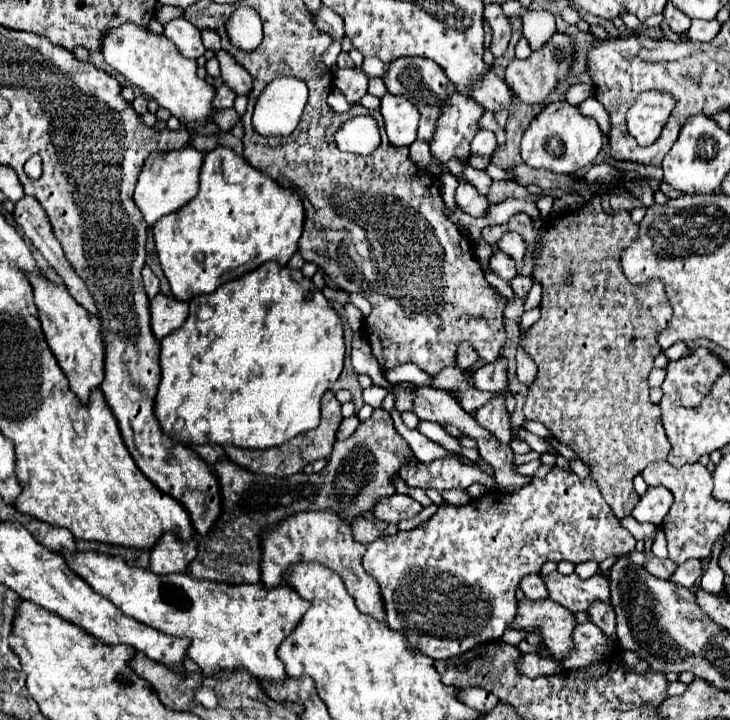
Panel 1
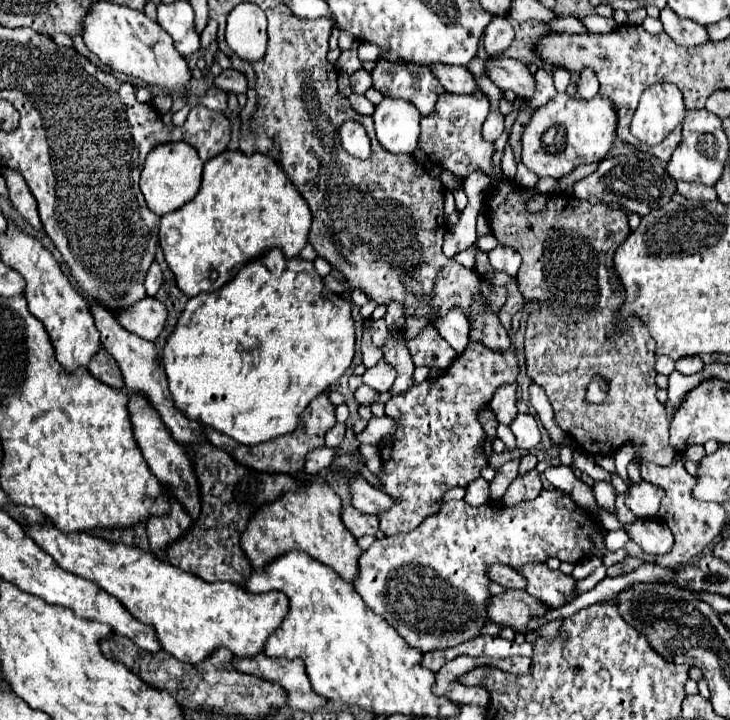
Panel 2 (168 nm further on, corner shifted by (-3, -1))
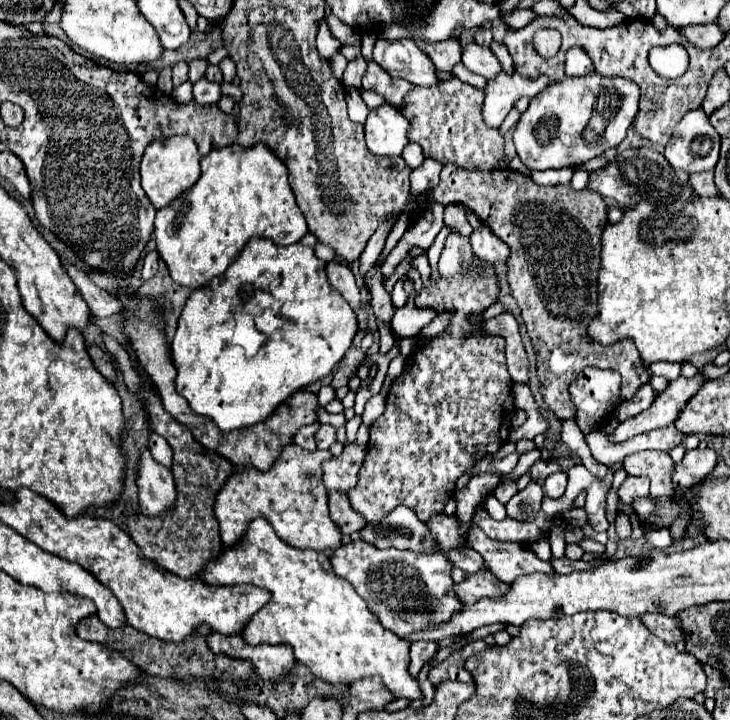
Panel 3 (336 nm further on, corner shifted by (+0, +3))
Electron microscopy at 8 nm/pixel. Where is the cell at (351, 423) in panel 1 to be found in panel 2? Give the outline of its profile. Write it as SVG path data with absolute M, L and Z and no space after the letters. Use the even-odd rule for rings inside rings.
M337 423L327 435L325 435L325 445L331 449L337 449L343 443L345 437L345 423Z

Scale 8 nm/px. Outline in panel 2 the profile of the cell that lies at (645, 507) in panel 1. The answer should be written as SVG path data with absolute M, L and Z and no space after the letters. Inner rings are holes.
M641 481L637 485L631 485L625 505L633 511L635 517L647 519L647 517L655 517L659 513L661 499L663 499L663 489L659 489L657 485L651 485L647 481Z

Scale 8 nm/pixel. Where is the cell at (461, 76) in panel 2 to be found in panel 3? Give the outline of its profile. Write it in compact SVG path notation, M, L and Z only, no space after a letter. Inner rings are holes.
M376 41L374 47L374 61L390 75L410 81L412 85L430 87L436 85L436 67L422 53L414 41Z

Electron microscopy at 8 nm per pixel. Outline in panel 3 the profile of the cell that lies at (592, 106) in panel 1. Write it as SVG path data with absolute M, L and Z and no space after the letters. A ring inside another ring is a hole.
M572 47L566 53L566 75L570 77L584 77L590 75L594 71L592 59L588 57L588 53L584 53L584 49L580 47Z

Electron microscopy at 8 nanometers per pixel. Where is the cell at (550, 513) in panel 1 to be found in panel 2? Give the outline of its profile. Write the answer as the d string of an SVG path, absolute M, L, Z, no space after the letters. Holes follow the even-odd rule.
M543 489L537 499L521 501L513 507L501 503L473 507L467 501L449 501L441 505L439 513L429 515L415 531L393 537L385 535L363 551L359 557L359 577L355 581L355 589L367 607L393 625L411 647L427 653L449 649L481 635L481 629L489 621L487 607L493 597L487 589L491 583L487 569L491 565L499 563L521 569L527 563L545 563L549 557L577 563L595 551L601 551L601 555L607 553L605 529L585 509L581 509L569 493L563 493L561 489Z

